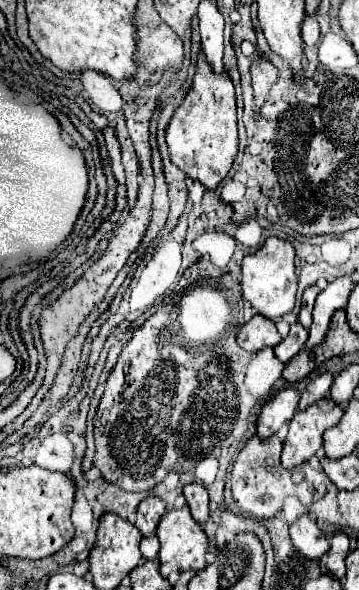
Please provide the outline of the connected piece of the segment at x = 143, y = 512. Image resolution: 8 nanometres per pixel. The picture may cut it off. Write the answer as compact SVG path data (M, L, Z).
M149 496L139 504L139 508L137 508L137 528L141 530L141 534L145 538L155 534L155 528L157 528L163 514L165 514L165 502L155 498L155 496Z

